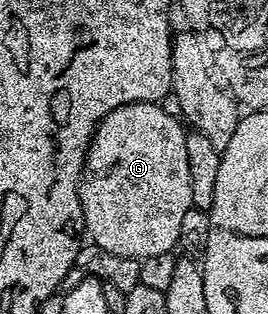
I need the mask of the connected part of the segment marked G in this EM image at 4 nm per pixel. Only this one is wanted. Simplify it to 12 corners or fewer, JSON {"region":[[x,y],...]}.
{"region":[[157,102],[100,120],[78,195],[89,241],[179,245],[187,127]]}

